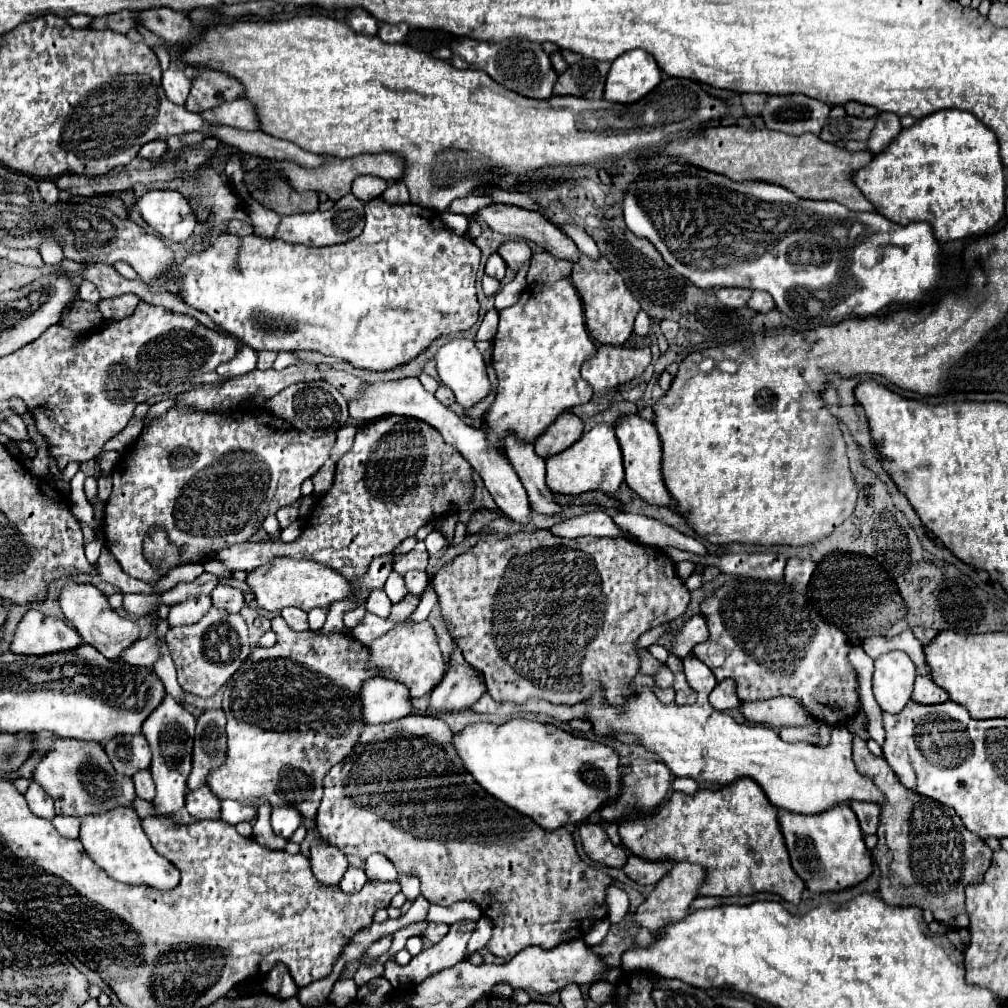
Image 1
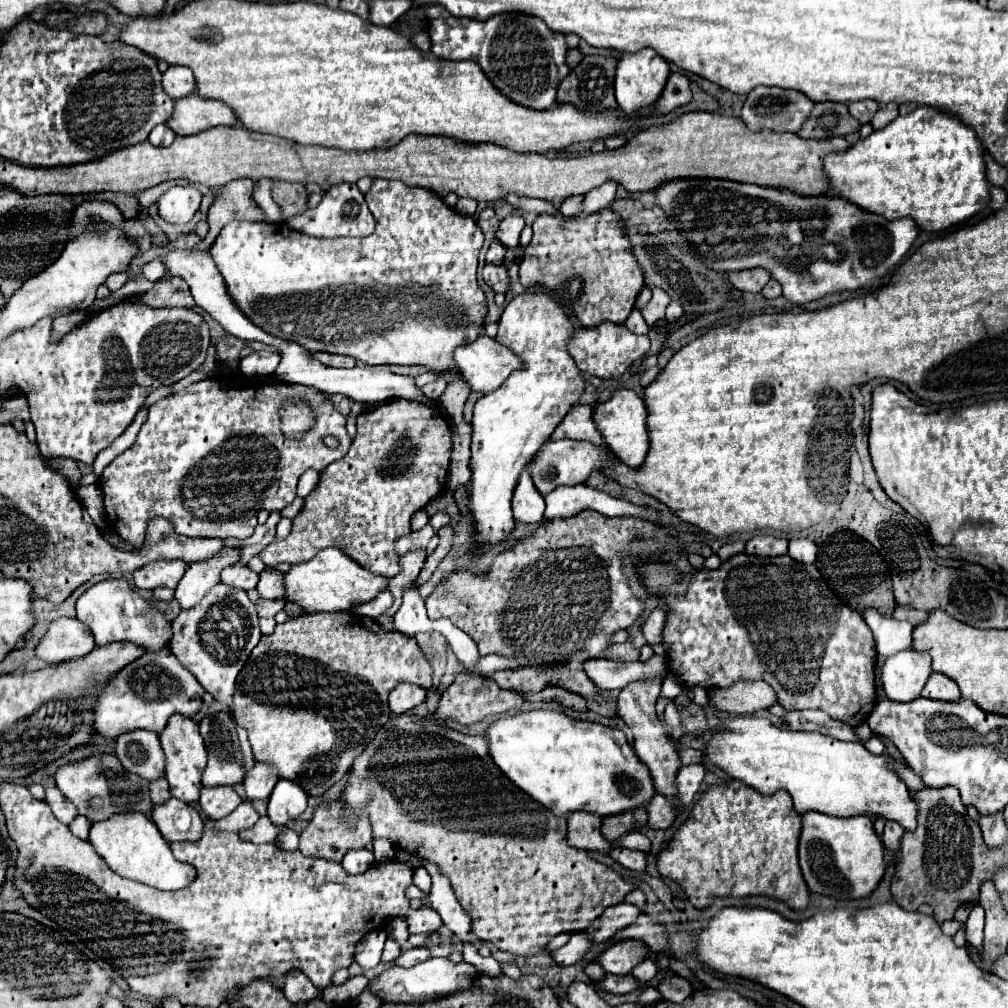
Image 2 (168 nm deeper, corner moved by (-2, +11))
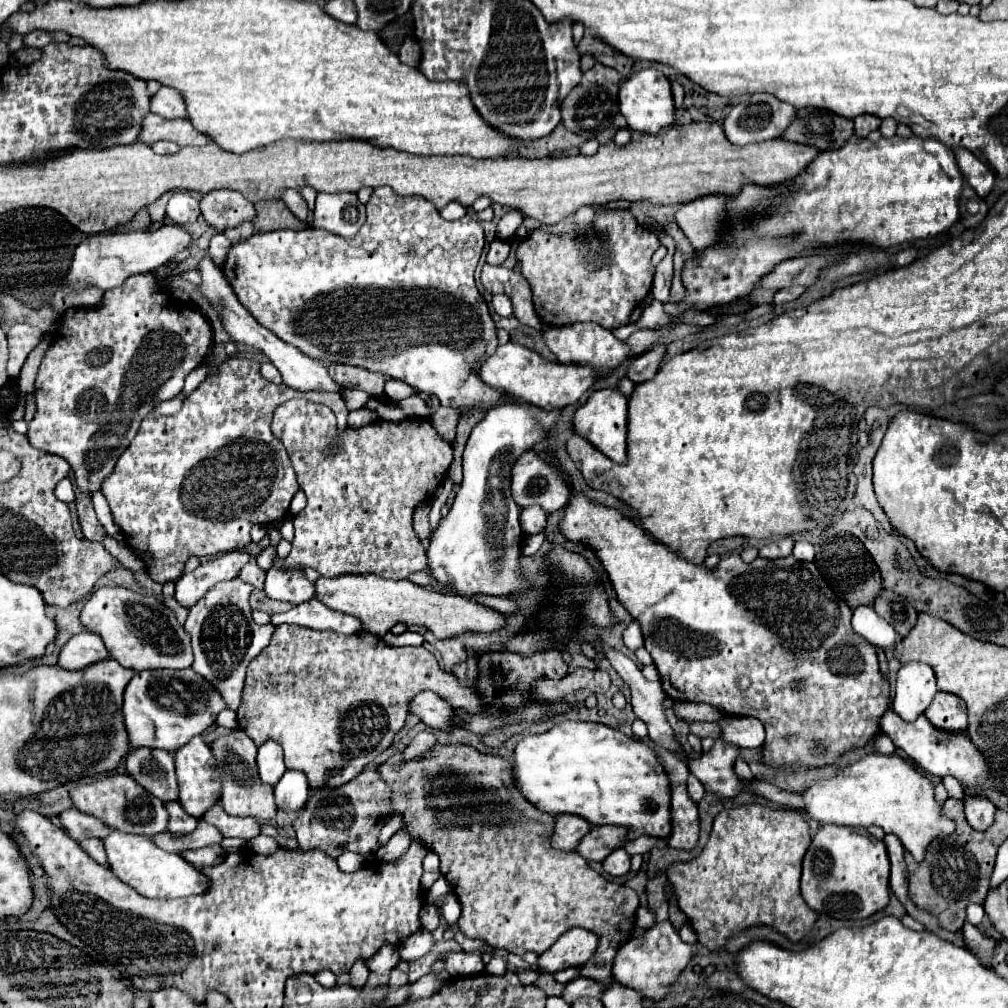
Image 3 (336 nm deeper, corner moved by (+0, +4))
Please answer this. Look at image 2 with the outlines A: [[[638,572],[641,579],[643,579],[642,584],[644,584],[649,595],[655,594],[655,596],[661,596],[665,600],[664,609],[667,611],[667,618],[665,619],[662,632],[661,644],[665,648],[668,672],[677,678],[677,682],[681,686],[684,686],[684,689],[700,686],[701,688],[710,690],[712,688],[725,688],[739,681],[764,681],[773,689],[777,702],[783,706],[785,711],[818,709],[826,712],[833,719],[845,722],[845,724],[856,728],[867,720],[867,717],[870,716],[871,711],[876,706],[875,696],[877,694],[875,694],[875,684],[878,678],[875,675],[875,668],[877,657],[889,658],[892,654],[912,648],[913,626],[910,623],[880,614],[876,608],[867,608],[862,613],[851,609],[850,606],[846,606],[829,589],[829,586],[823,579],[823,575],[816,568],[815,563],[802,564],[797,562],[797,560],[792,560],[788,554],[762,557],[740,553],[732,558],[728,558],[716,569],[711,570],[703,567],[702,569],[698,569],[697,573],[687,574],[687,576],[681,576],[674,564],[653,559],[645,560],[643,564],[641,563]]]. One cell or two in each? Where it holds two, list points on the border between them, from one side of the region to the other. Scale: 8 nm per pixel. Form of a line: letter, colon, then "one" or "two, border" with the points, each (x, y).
A: two, border (862, 613), (862, 620), (871, 632), (875, 642), (875, 652), (878, 655)

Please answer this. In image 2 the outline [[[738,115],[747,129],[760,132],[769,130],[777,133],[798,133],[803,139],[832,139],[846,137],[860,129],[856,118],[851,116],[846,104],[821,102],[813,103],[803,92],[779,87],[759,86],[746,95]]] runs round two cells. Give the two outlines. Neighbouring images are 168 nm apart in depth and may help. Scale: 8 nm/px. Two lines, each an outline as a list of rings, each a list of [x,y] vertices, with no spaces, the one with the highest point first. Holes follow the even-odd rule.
[[[759,86],[746,95],[742,110],[738,115],[747,129],[760,132],[769,130],[777,133],[798,133],[806,123],[814,103],[803,92],[779,87]]]
[[[828,101],[814,103],[798,135],[803,139],[832,139],[849,136],[859,129],[859,122],[851,116],[846,104]]]

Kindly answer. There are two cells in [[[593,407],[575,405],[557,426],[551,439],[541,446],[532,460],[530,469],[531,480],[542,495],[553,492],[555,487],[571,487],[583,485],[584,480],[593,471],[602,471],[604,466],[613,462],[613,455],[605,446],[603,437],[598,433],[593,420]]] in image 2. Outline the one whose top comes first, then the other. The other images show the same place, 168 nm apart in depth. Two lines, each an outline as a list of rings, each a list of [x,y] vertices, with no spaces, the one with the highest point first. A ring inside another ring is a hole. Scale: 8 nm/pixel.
[[[575,405],[565,415],[561,424],[557,426],[551,440],[571,439],[587,441],[598,446],[605,446],[603,437],[598,433],[593,420],[593,407],[589,405]]]
[[[571,439],[551,440],[541,446],[532,460],[530,469],[531,480],[542,495],[553,492],[555,487],[571,487],[583,485],[584,480],[593,471],[602,471],[604,466],[613,462],[613,455],[606,446],[598,446],[587,441]]]

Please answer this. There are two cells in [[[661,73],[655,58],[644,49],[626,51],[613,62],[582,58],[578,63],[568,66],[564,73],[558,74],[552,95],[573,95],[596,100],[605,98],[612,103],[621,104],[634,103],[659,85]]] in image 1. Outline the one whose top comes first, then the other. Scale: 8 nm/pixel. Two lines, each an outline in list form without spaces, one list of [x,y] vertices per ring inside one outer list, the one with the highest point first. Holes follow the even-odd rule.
[[[632,49],[611,62],[603,98],[612,103],[640,101],[659,85],[662,71],[655,58],[644,49]]]
[[[582,58],[578,63],[568,66],[564,73],[558,74],[552,95],[573,95],[579,98],[601,99],[610,68],[610,61]]]

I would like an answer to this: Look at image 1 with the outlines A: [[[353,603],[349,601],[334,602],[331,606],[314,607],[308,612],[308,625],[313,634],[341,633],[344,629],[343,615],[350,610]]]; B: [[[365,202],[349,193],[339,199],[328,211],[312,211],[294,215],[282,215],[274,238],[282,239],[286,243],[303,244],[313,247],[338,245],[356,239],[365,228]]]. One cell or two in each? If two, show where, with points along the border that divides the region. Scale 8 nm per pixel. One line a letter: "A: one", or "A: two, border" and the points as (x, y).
A: two, border (331, 606), (322, 625), (312, 631)
B: one

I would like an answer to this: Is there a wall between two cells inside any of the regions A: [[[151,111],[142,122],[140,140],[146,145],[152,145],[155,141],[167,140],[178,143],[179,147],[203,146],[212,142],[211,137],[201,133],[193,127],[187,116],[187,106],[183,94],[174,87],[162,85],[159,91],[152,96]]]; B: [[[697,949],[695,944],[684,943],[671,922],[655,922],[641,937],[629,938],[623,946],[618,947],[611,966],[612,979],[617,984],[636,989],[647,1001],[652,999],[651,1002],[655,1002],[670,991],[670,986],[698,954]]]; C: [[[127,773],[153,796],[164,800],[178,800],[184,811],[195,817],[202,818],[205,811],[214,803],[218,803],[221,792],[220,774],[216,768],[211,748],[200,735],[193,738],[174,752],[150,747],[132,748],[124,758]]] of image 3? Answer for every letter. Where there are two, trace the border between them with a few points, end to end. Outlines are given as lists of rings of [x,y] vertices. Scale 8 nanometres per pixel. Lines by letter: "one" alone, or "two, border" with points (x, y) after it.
A: two, border (152, 112), (164, 118), (185, 117)
B: one
C: two, border (172, 752), (175, 776), (178, 799)

